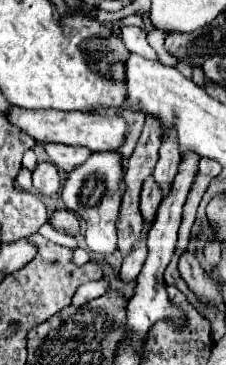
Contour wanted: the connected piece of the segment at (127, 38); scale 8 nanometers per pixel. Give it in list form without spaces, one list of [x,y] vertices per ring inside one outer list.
[[[122,26],[120,28],[120,38],[132,54],[140,54],[148,60],[158,60],[158,54],[152,50],[152,46],[146,40],[146,34],[138,26]]]

